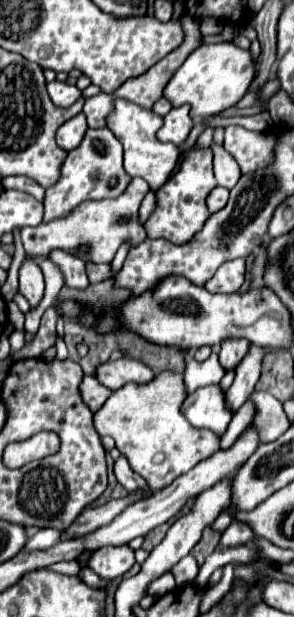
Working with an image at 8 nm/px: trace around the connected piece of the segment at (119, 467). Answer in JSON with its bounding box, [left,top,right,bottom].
[114,456,148,492]

